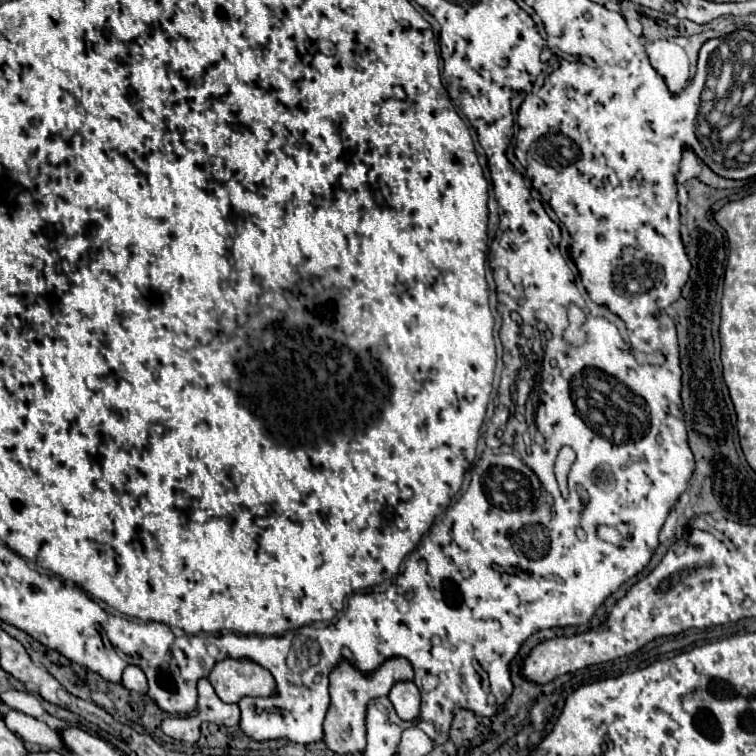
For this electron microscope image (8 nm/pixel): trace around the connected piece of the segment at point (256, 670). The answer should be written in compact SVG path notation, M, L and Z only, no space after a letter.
M226 658L216 662L208 674L208 680L224 702L238 702L244 696L266 698L276 694L276 680L272 674L250 660Z

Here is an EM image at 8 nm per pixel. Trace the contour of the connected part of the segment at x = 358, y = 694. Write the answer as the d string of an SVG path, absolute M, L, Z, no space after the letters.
M342 660L336 666L336 676L330 676L330 708L326 714L323 730L325 744L336 754L354 754L362 752L366 746L366 696L362 696L362 674Z

